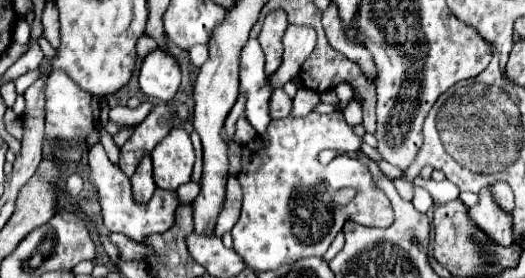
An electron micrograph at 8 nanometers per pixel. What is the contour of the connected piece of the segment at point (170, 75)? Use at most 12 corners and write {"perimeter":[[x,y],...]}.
{"perimeter":[[161,49],[141,65],[147,97],[169,103],[181,85],[177,59]]}

